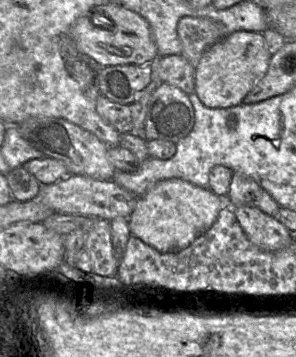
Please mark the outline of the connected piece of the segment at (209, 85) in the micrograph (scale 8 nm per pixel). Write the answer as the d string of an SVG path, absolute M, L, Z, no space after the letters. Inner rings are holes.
M235 31L204 52L195 69L194 92L208 108L237 106L265 76L271 56L263 33Z

